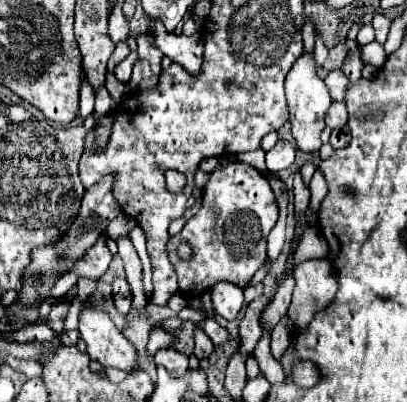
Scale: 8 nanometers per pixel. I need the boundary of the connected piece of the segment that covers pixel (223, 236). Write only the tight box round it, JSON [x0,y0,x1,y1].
[169,162,277,296]

